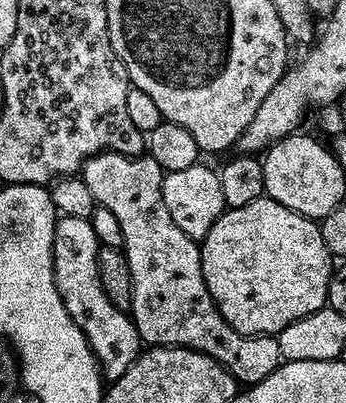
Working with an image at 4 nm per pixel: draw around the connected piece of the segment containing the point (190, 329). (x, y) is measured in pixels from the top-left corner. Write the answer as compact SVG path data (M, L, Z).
M98 152L85 160L79 171L81 177L91 188L91 196L97 206L107 208L119 219L121 229L121 246L127 256L127 264L131 268L131 284L133 285L133 305L131 317L137 325L137 331L146 347L182 346L195 352L203 352L211 356L239 384L246 387L267 380L271 372L275 372L282 364L279 352L279 340L271 334L240 334L219 312L207 284L203 280L201 267L201 247L198 239L187 236L175 220L171 220L171 212L167 212L167 204L163 204L163 180L166 171L162 170L154 158L148 156L130 156L116 152Z

